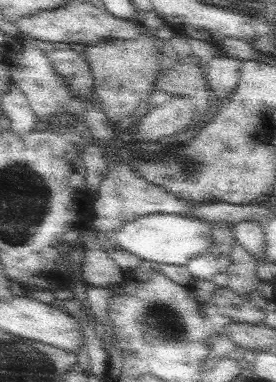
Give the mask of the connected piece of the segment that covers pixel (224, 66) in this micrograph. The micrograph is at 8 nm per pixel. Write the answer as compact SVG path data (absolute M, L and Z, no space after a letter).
M221 53L213 57L205 69L209 91L223 103L239 83L243 60Z

